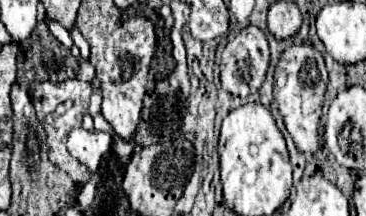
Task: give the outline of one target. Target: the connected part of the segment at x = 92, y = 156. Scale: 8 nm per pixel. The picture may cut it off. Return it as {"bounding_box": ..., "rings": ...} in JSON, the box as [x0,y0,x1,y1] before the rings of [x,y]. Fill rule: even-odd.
{"bounding_box":[67,127,111,173],"rings":[[[79,127],[71,131],[67,139],[67,149],[71,151],[71,155],[75,155],[75,159],[85,163],[91,169],[91,173],[95,173],[101,157],[111,149],[111,135],[103,131],[89,133],[83,127]]]}

